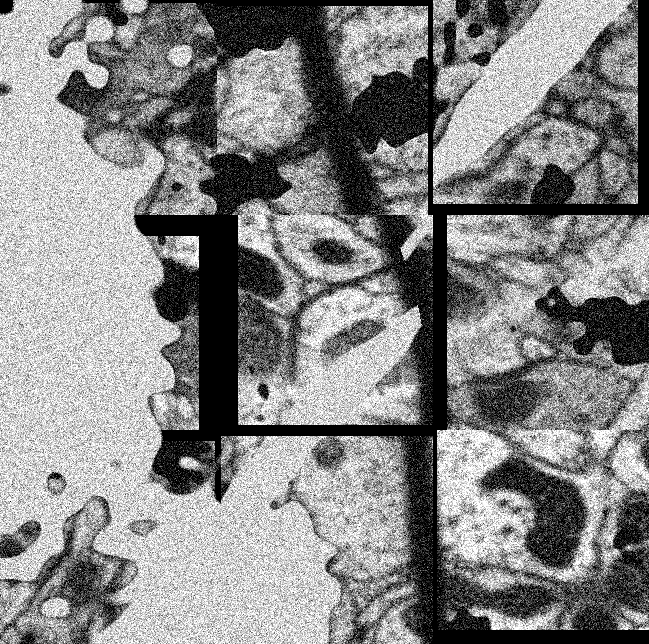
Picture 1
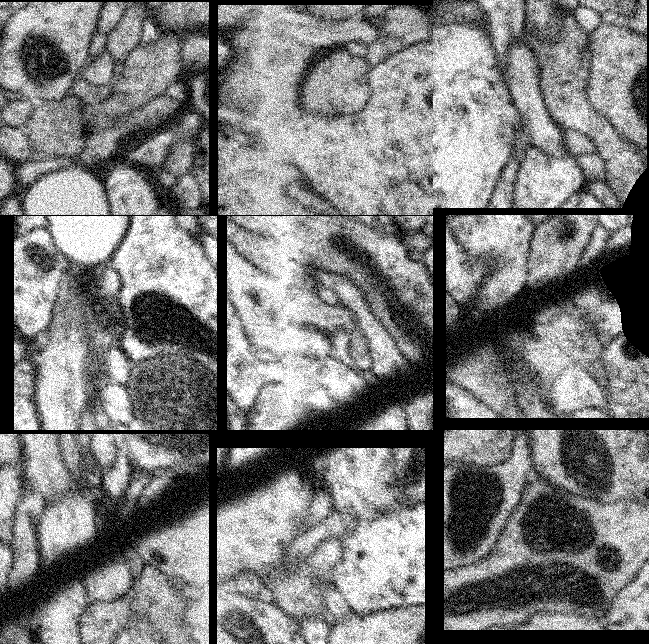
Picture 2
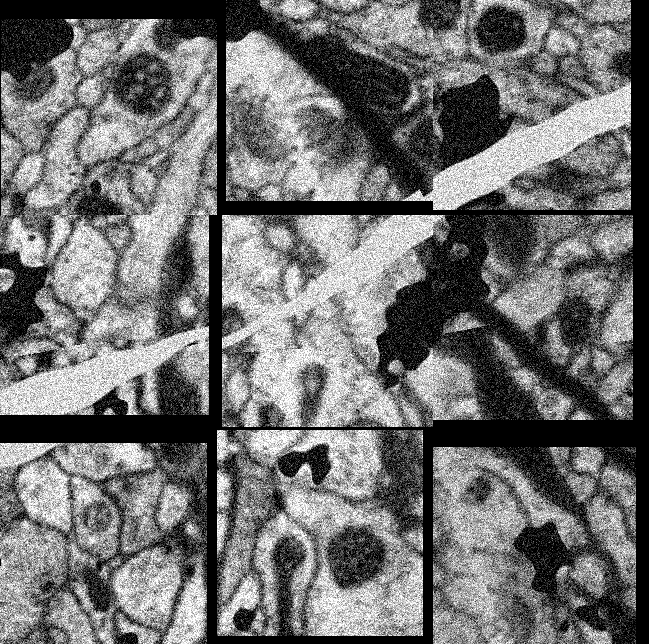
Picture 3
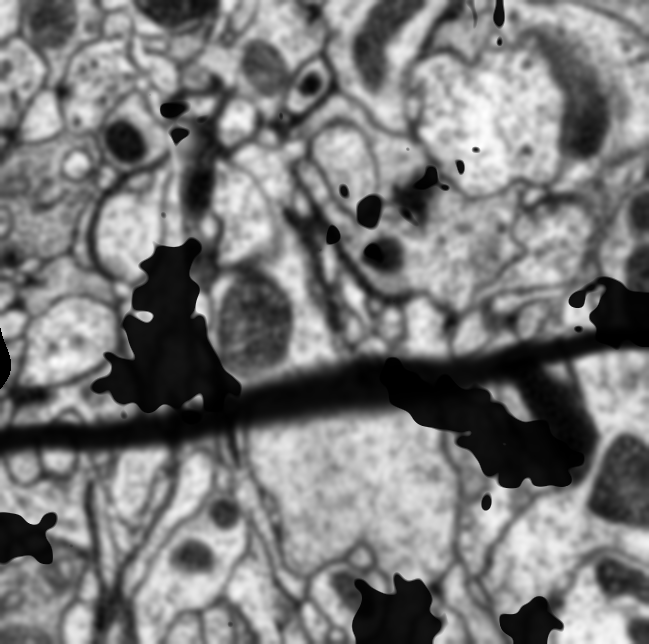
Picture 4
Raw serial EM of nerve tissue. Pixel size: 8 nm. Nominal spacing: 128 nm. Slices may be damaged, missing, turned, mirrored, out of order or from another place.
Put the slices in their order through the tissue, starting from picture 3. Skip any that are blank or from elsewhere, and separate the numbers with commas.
3, 4, 2, 1

